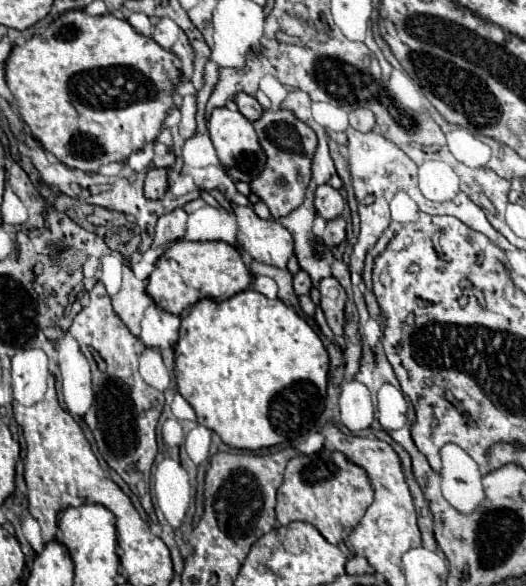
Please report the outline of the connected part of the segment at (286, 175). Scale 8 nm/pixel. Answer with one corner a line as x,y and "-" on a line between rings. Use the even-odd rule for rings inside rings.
265,109
263,115
257,121
253,121
253,129
267,155
267,163
263,173
255,177
255,181
251,181
249,185
251,191
269,207
271,215
279,219
297,209
305,199
305,189
311,181
311,163
317,149
317,135
289,109

